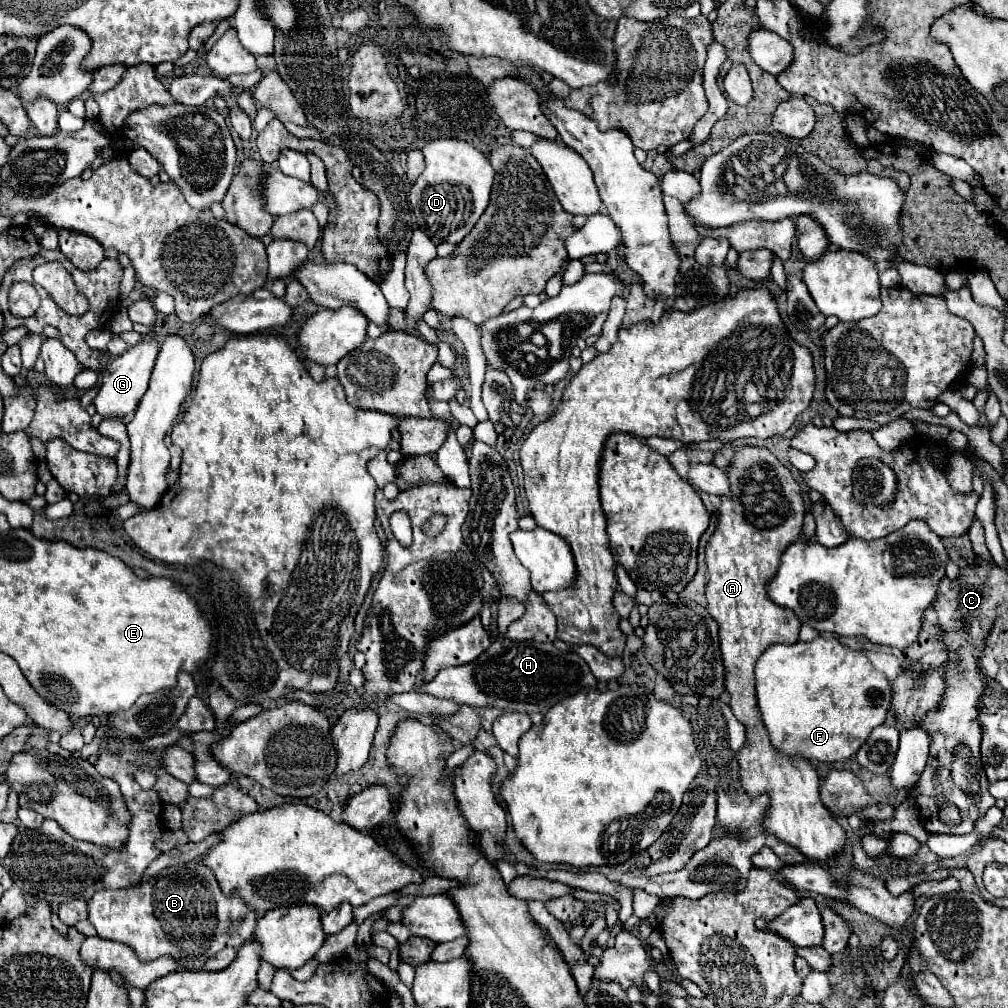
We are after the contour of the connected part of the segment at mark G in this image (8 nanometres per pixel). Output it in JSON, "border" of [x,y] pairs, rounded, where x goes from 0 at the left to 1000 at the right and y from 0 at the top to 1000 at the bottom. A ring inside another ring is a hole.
{"border":[[[150,327],[146,331],[140,331],[140,337],[134,343],[130,343],[122,353],[110,357],[106,367],[100,371],[100,387],[98,387],[96,395],[92,397],[92,401],[100,413],[112,413],[112,411],[128,413],[134,409],[136,399],[146,389],[150,367],[152,367],[154,355],[158,351],[158,343],[160,343],[158,333]]]}

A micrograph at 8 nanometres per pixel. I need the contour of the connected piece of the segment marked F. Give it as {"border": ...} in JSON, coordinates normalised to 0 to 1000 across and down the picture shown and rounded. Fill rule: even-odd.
{"border":[[[811,631],[805,637],[793,635],[789,639],[763,641],[749,661],[749,685],[767,740],[779,748],[797,748],[797,752],[813,756],[834,756],[844,752],[862,732],[864,724],[878,716],[884,696],[882,675],[866,663],[858,647],[844,645],[830,633],[818,631]]]}

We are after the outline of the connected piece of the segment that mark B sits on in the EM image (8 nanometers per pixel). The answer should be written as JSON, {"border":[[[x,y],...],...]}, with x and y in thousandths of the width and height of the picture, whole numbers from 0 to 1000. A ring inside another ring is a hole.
{"border":[[[201,855],[166,861],[166,865],[160,865],[154,871],[146,875],[138,875],[128,881],[98,883],[88,893],[86,903],[88,903],[88,915],[94,919],[96,929],[128,937],[140,952],[154,952],[162,946],[172,948],[174,952],[180,954],[182,962],[201,962],[203,952],[215,946],[217,942],[221,942],[223,938],[227,940],[241,938],[245,933],[251,931],[257,913],[257,907],[245,901],[245,895],[237,891],[237,883],[231,883],[227,889],[223,889],[217,883],[217,875],[213,867],[209,867],[207,859],[203,859]]]}

